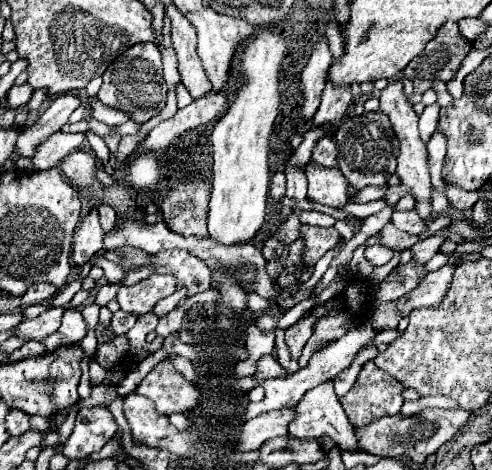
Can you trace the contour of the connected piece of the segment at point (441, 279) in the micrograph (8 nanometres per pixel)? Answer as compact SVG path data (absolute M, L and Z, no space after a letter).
M446 264L440 270L426 274L412 292L398 300L398 312L402 316L408 316L416 308L438 308L450 288L450 276L454 268L454 264Z

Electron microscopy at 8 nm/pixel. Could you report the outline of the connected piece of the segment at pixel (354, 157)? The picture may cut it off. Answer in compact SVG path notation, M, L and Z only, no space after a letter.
M364 112L362 116L344 120L336 128L334 140L338 144L338 170L356 190L366 186L386 186L388 178L396 172L400 144L392 132L392 124L388 124L388 116L382 112Z

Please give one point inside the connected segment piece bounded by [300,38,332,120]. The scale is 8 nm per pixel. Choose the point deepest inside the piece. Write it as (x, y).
(313, 76)

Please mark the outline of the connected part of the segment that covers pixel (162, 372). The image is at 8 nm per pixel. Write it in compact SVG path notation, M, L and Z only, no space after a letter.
M170 360L156 364L156 368L138 384L136 394L150 398L160 414L190 412L200 400L198 388L182 374L176 374Z

